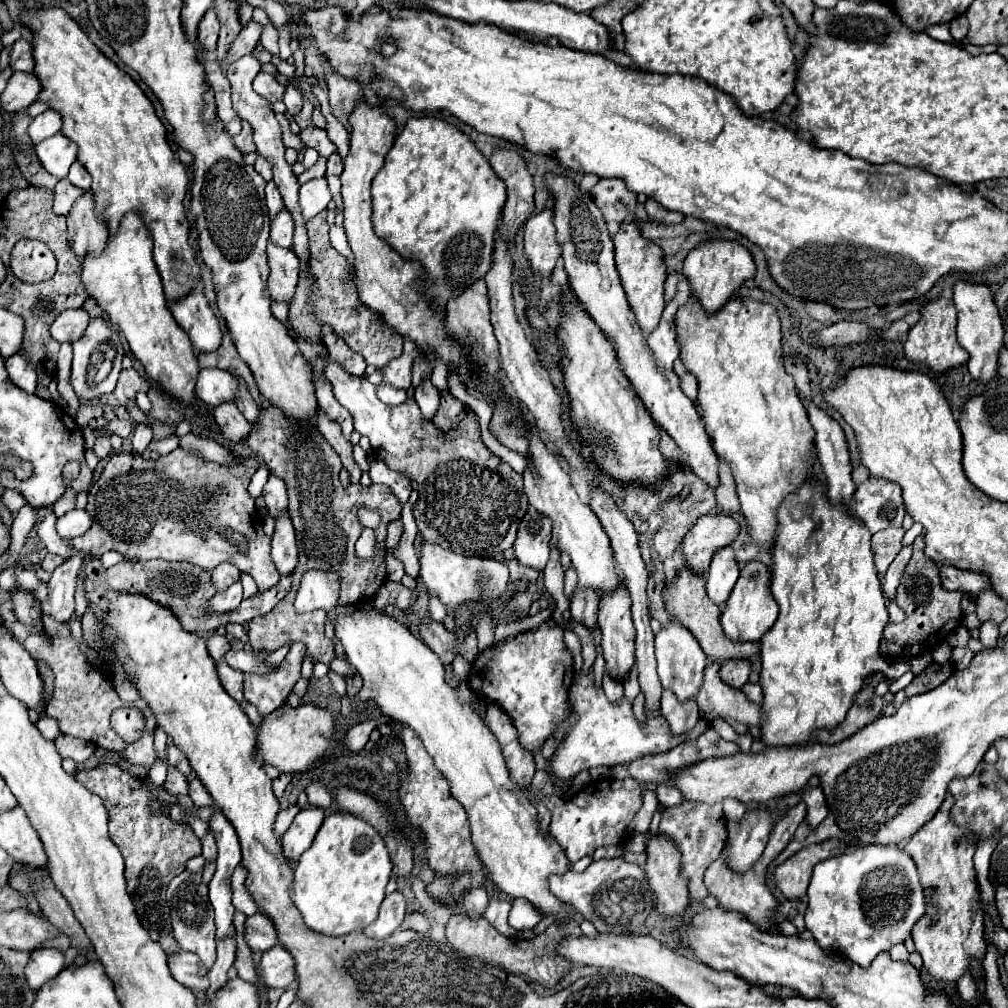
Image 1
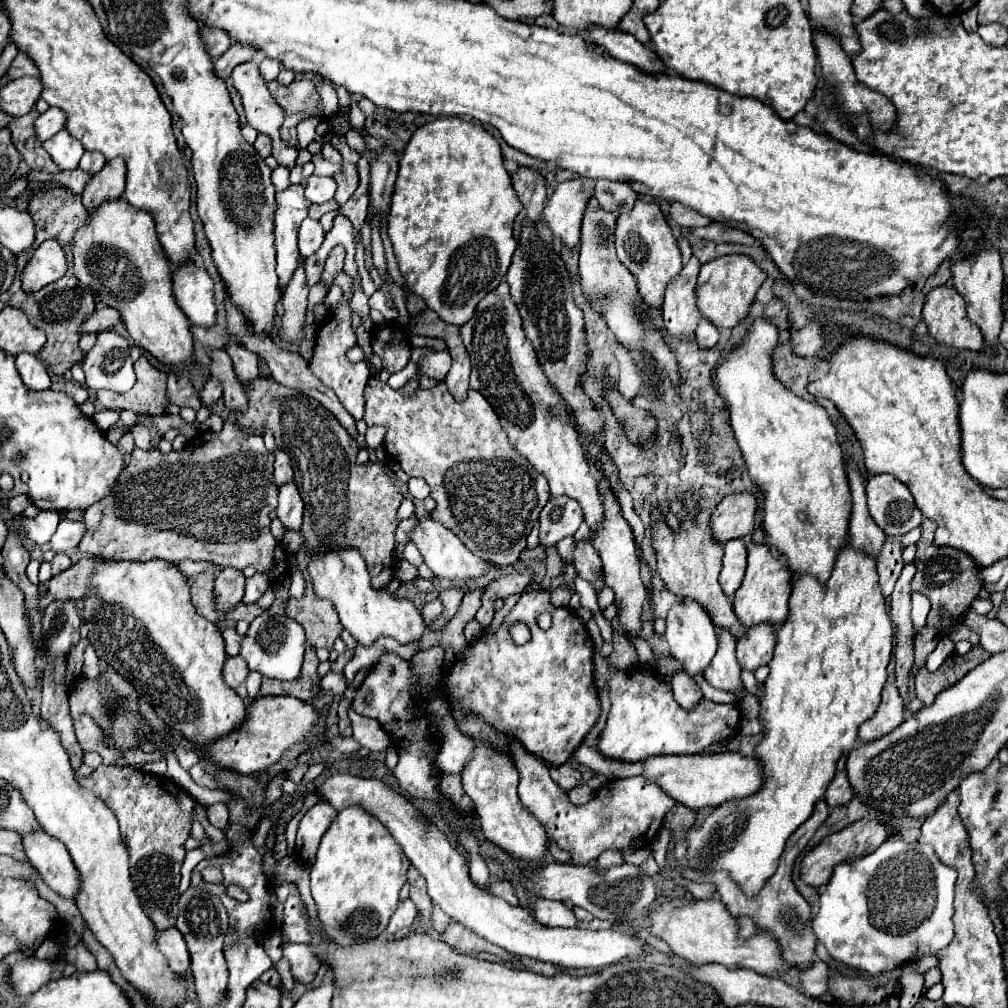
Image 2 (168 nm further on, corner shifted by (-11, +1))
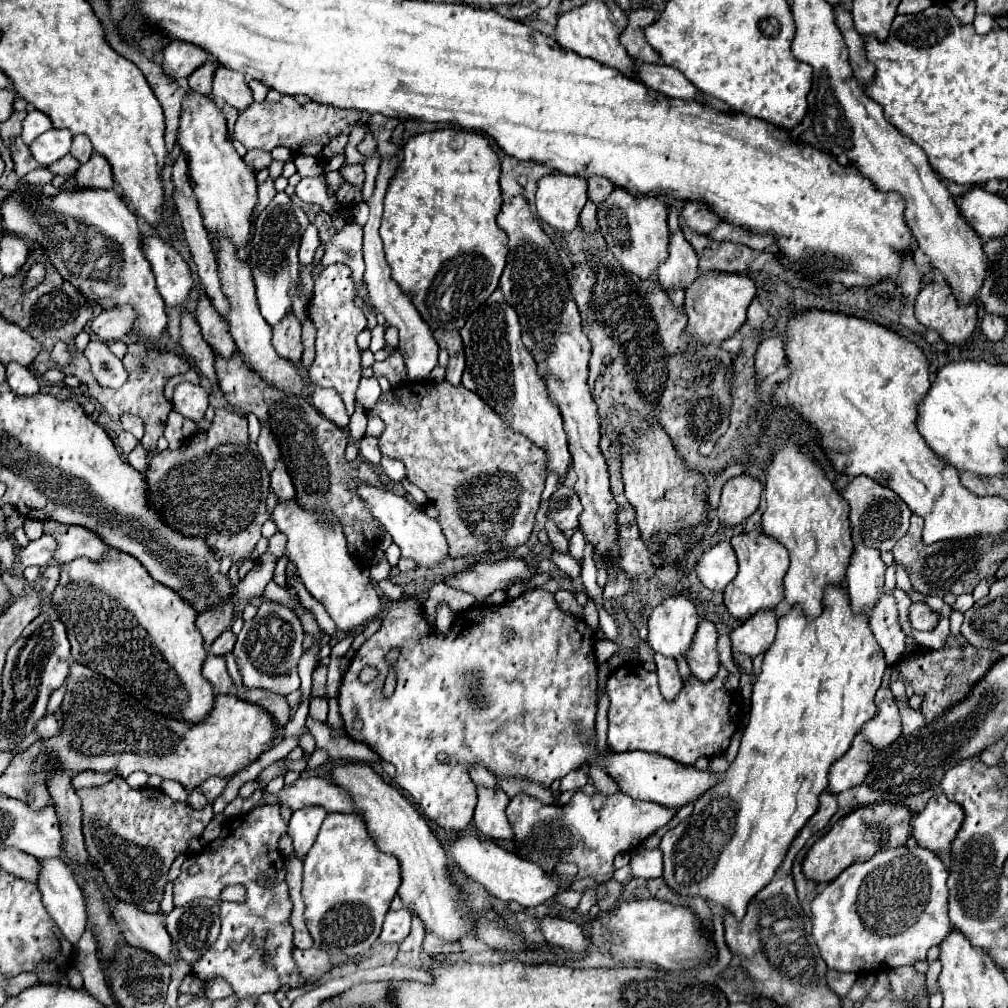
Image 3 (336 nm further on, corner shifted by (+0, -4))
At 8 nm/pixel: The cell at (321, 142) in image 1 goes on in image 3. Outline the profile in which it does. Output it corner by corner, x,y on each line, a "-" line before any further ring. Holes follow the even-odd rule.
344,164
340,170
342,178
350,184
354,184
356,188
362,188
362,182
364,182
364,170
362,170
362,164

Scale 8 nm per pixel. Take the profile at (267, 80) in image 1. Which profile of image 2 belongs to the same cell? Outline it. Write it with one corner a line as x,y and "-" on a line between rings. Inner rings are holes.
299,79
291,85
279,85
277,81
269,83
269,93
277,105
285,111
285,121
281,125
281,141
289,147
297,145
297,125
303,119
319,117
323,119
323,105
319,93
311,79

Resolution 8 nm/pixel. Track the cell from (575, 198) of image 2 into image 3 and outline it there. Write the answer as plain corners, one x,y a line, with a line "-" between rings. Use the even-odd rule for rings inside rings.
548,174
538,182
536,212
538,218
554,230
572,232
586,200
586,180
566,174

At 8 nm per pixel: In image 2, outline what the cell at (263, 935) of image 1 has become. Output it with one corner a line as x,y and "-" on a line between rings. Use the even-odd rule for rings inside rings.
291,885
289,899
285,901
285,911
283,911
283,931
289,937
291,943
311,943
311,933
309,933
309,917
305,903
297,891
295,885

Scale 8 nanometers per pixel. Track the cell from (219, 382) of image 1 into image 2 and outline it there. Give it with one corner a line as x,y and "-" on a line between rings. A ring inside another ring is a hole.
209,377
207,383
203,385
203,389
199,391
199,399
201,399
203,405
213,405
213,403
217,403
217,401
221,399
221,395
223,395
221,381
219,381
219,379
213,379
213,377

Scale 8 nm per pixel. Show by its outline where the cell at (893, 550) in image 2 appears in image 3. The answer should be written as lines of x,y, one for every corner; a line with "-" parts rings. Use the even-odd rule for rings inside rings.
882,592
870,614
870,628
876,636
876,642
882,646
886,654
886,662
894,666
904,652
904,632
898,624
896,600
892,594

